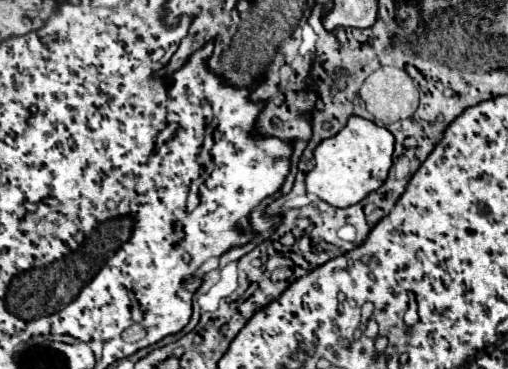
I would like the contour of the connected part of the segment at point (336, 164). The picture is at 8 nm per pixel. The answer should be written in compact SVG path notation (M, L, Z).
M352 115L346 127L314 149L314 169L306 175L306 191L332 207L350 207L380 189L388 177L394 155L394 135L374 121Z

